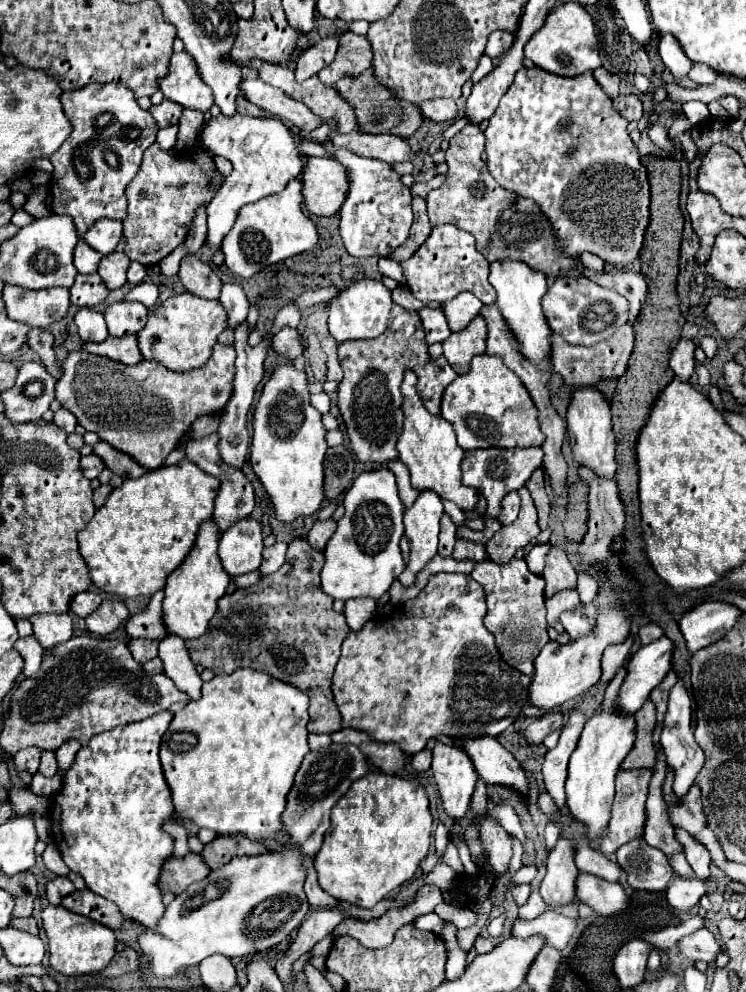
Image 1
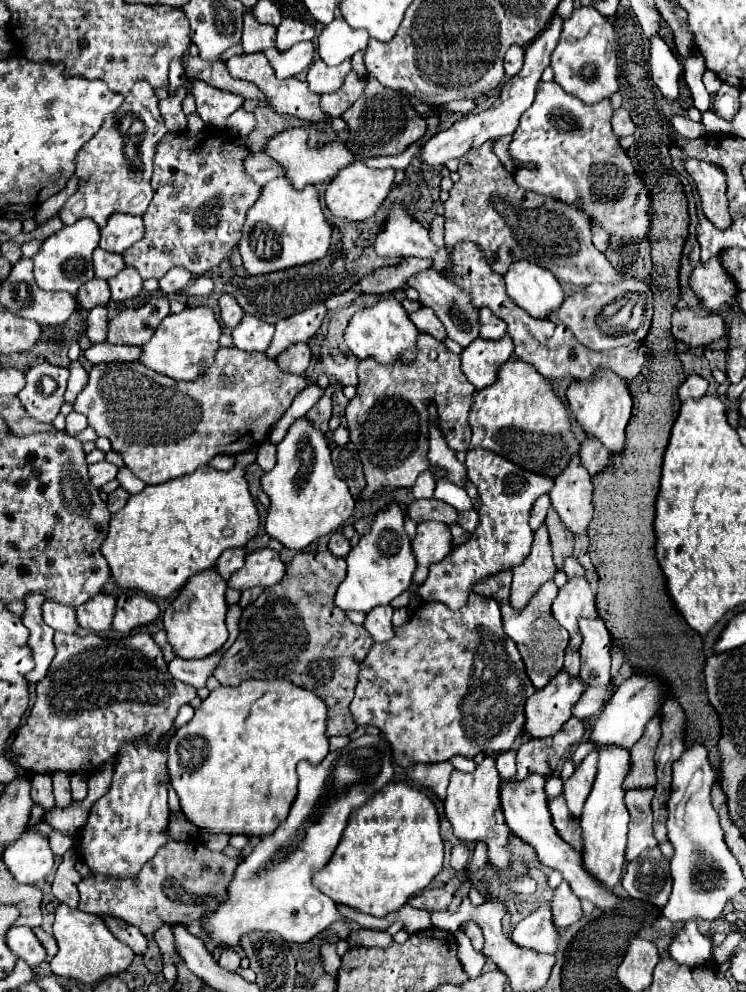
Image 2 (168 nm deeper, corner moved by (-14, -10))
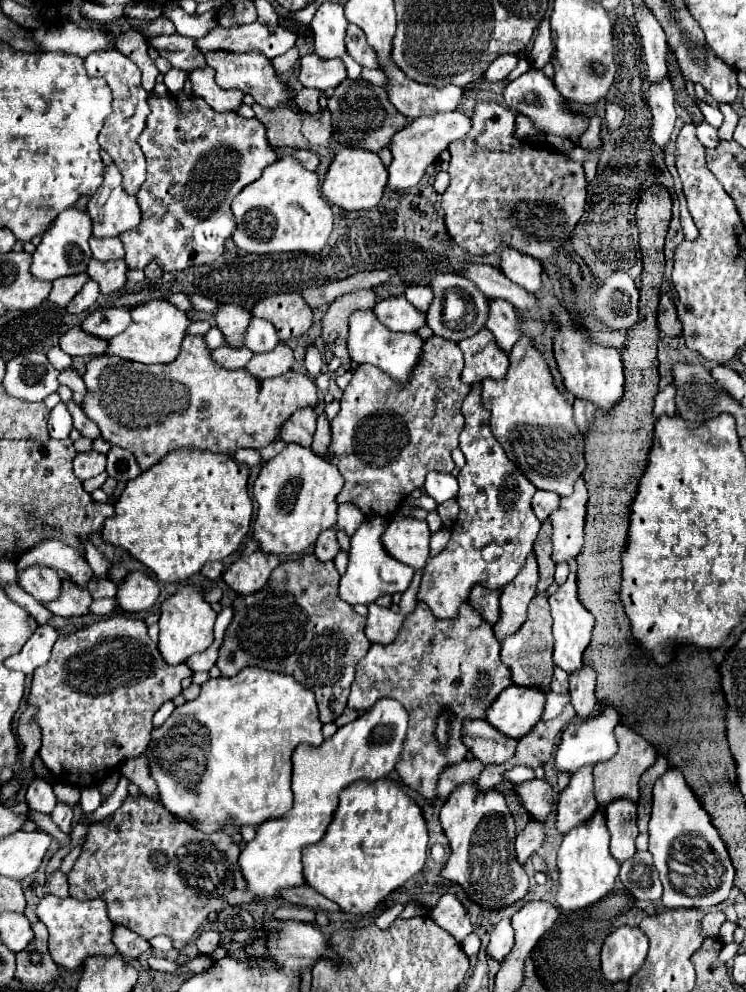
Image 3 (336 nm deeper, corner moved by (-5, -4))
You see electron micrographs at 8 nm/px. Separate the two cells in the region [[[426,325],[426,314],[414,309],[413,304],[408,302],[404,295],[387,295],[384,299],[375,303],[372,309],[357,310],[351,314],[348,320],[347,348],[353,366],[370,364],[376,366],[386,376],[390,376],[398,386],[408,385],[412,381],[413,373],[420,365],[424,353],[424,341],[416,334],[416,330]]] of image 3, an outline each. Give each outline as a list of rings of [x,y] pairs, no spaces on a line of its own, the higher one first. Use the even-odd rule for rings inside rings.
[[[387,295],[372,307],[374,317],[392,332],[416,333],[426,325],[426,314],[414,309],[404,295]]]
[[[372,309],[357,310],[348,320],[347,348],[353,366],[370,364],[376,366],[386,376],[390,376],[398,386],[408,385],[413,373],[420,365],[424,353],[424,341],[416,333],[392,332],[374,317]]]

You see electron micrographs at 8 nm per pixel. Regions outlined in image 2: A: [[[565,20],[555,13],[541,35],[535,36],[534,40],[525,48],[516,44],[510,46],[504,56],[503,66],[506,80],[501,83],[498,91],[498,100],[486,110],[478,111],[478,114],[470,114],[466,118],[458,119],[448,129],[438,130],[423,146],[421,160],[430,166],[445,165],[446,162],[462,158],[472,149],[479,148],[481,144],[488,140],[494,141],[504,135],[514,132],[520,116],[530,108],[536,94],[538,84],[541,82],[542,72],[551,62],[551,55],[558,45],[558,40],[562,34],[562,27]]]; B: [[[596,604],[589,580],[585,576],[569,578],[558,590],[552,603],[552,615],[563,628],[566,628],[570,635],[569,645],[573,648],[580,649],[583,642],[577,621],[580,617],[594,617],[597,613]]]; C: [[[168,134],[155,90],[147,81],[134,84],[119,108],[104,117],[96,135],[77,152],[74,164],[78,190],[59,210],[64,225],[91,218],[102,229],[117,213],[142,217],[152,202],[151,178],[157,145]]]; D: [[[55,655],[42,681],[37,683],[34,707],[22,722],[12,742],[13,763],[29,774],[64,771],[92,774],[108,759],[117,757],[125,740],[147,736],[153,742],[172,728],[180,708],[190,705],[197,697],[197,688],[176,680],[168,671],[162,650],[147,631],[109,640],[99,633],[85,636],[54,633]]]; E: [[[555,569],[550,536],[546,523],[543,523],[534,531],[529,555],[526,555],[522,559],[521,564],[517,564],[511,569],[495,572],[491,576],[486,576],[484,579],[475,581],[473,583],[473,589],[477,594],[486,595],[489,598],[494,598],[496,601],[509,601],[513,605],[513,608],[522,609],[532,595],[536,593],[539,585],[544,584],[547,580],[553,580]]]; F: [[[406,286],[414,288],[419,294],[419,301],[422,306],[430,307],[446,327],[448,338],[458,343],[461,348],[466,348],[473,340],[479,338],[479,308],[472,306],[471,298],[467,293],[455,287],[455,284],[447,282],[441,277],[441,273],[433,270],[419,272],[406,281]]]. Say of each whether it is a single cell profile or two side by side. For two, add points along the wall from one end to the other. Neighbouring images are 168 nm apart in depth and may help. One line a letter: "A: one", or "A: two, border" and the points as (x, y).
A: two, border (524, 48), (519, 71), (506, 78)
B: one
C: one
D: one
E: two, border (511, 569), (512, 577), (509, 587), (509, 600)
F: one

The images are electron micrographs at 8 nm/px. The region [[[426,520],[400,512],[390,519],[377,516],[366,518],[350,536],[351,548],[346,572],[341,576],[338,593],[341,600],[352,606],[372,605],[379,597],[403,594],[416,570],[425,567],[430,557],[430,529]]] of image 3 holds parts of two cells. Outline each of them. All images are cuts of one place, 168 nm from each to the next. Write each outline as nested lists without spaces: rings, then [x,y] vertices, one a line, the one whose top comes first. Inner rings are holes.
[[[400,512],[388,519],[381,536],[389,557],[415,570],[425,567],[430,557],[430,529],[426,520],[419,520]]]
[[[377,516],[366,518],[357,532],[350,536],[349,562],[346,572],[341,576],[338,593],[341,600],[352,606],[372,605],[379,597],[393,596],[398,592],[403,594],[413,580],[416,570],[393,557],[389,557],[382,546],[381,536],[387,525],[388,519]]]

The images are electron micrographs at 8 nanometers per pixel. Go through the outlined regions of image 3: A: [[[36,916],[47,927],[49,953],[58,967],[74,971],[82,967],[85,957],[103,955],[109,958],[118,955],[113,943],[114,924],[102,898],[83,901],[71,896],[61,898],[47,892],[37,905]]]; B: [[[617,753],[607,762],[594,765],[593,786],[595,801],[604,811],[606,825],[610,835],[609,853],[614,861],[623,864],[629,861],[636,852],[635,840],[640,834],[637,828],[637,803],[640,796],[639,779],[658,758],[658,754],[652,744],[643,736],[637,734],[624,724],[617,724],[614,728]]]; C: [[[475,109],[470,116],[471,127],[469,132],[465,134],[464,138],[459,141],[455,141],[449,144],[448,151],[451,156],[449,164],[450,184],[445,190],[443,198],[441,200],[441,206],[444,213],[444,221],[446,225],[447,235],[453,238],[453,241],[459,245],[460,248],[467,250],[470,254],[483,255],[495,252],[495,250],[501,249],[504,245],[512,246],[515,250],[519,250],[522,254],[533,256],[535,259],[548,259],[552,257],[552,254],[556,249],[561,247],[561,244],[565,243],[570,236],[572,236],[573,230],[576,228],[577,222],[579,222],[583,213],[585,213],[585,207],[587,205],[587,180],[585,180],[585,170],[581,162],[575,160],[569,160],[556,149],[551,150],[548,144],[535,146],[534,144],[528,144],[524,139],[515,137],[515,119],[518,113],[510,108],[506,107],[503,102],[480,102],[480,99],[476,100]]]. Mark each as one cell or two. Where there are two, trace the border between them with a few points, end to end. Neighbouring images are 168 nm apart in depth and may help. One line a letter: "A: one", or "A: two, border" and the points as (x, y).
A: one
B: two, border (636, 803), (622, 798), (610, 801), (602, 808)
C: one

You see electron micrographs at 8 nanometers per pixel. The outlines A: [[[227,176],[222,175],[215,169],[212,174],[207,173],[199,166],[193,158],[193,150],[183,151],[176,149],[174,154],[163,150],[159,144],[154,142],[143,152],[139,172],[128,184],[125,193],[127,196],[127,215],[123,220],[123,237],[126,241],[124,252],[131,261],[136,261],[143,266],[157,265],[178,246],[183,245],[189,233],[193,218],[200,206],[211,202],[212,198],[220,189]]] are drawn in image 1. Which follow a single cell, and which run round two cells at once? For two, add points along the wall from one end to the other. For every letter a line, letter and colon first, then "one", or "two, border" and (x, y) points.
A: one

